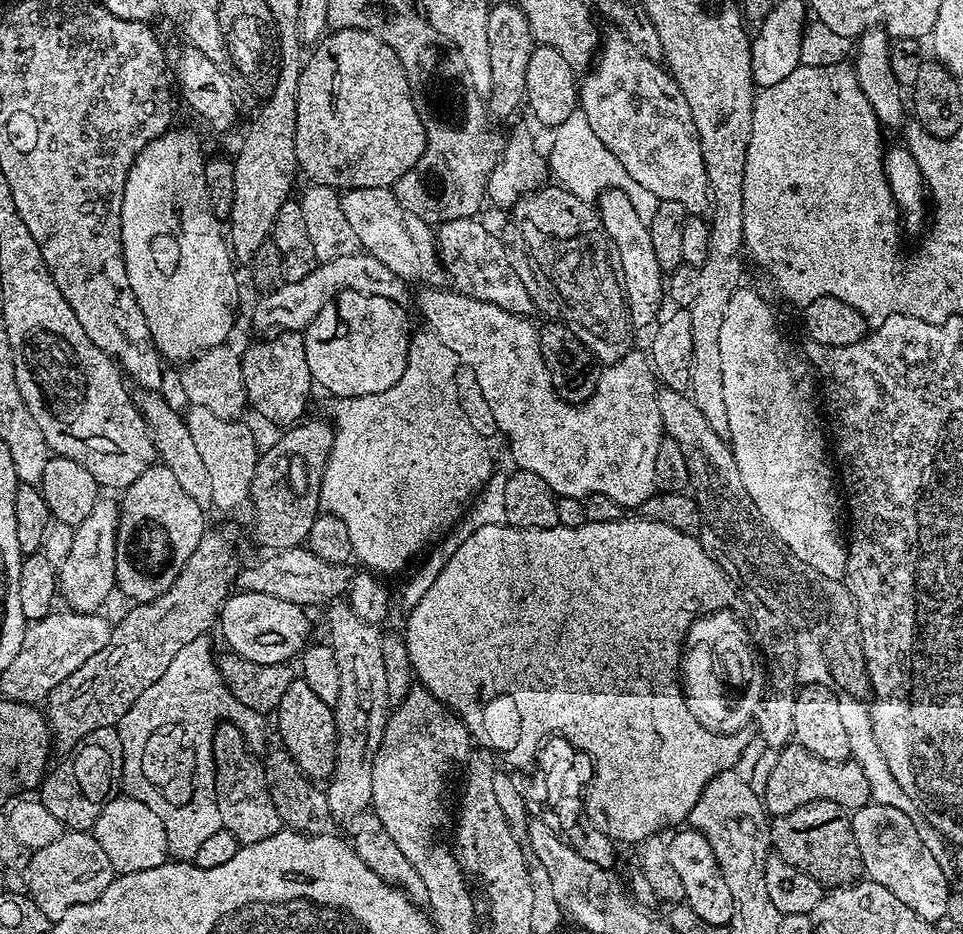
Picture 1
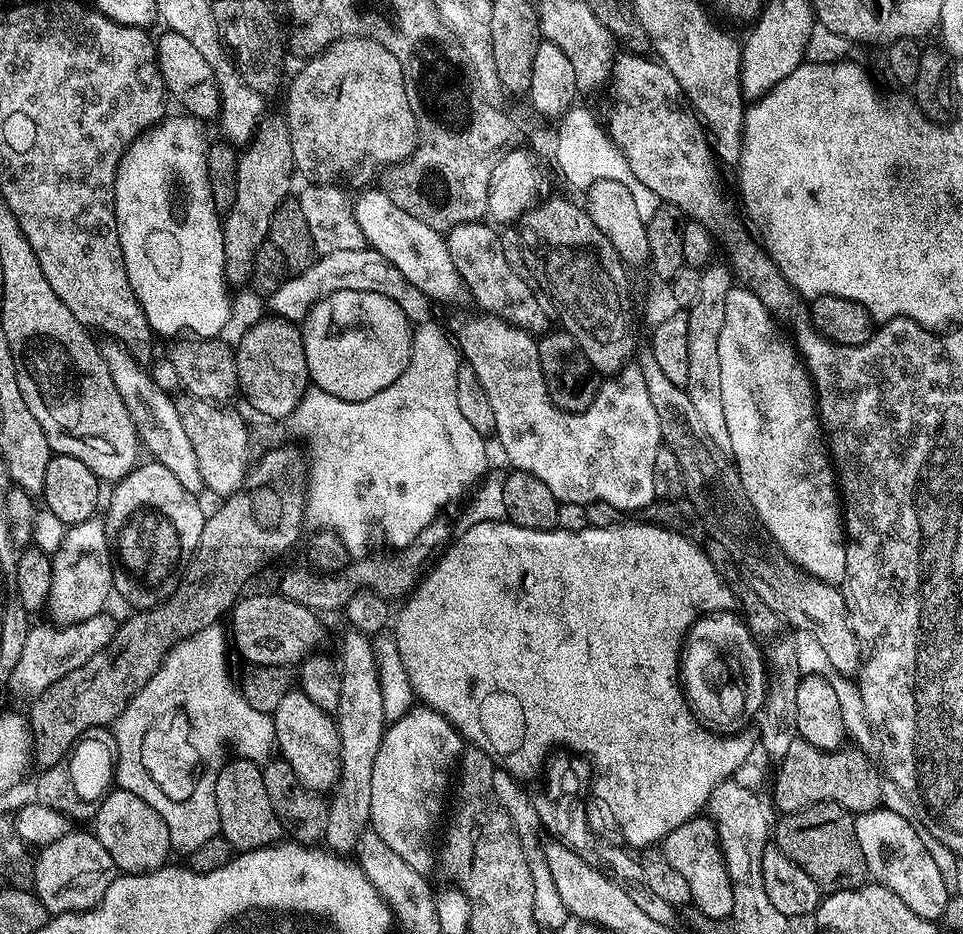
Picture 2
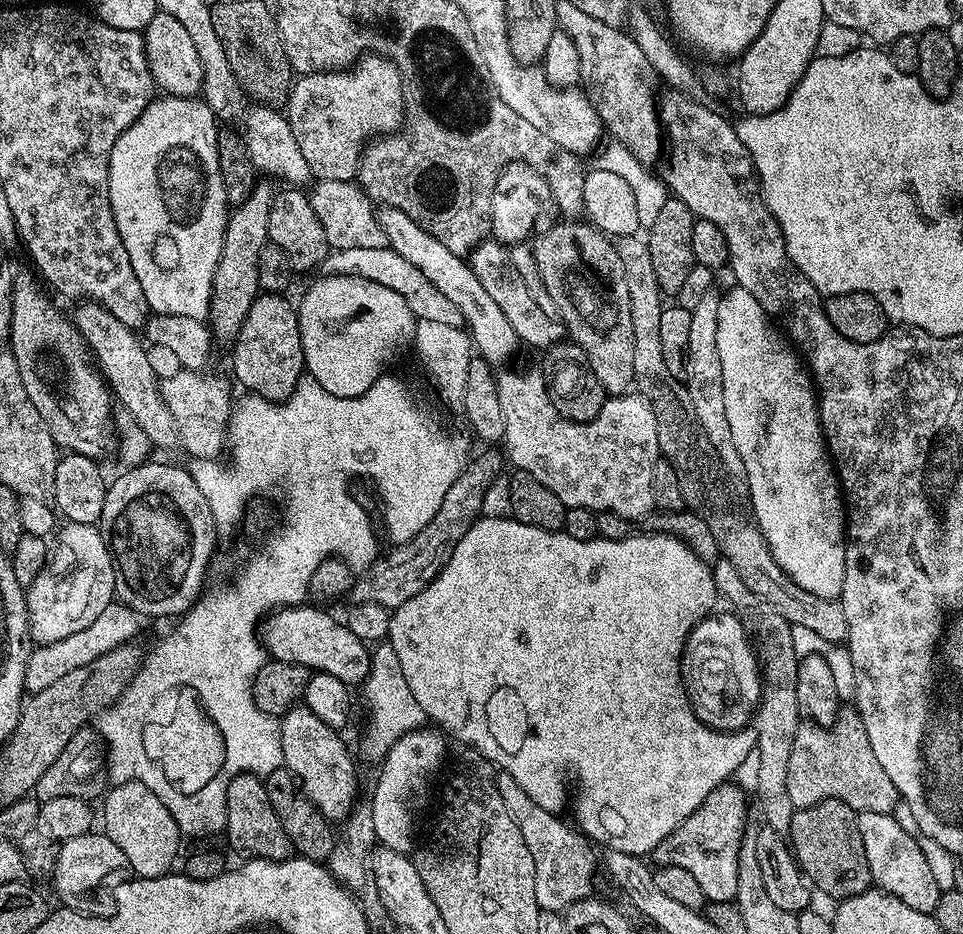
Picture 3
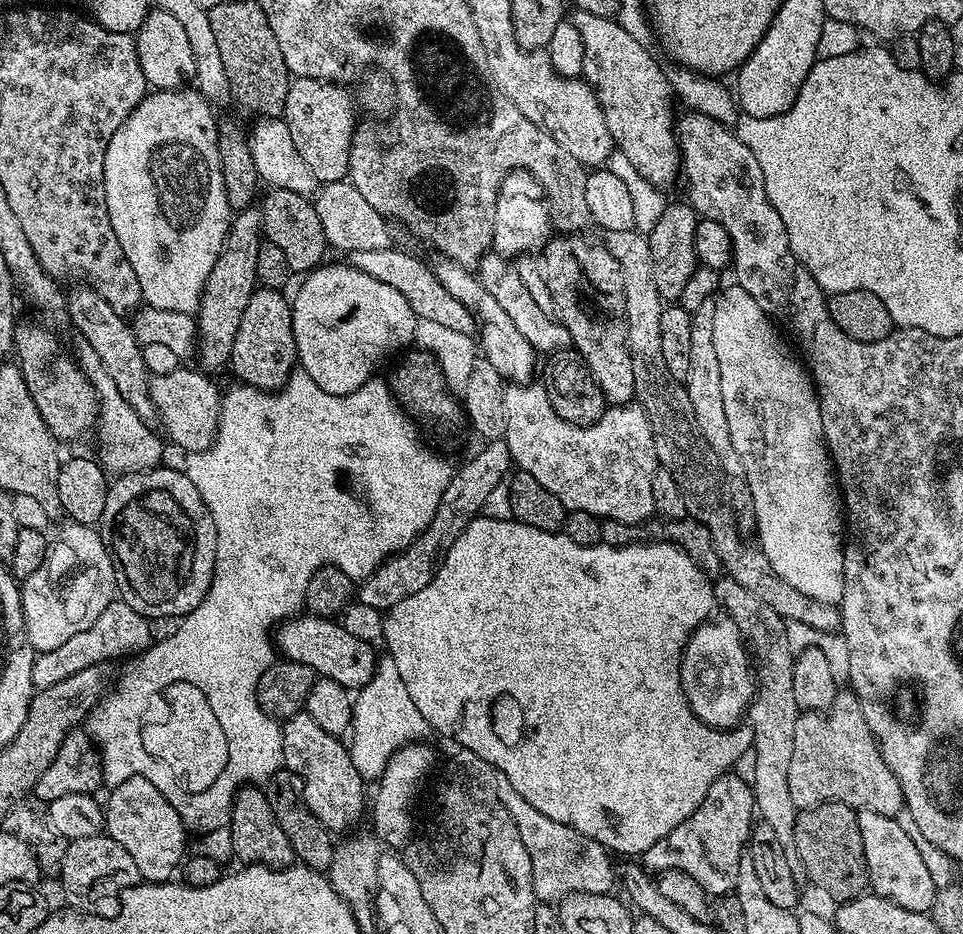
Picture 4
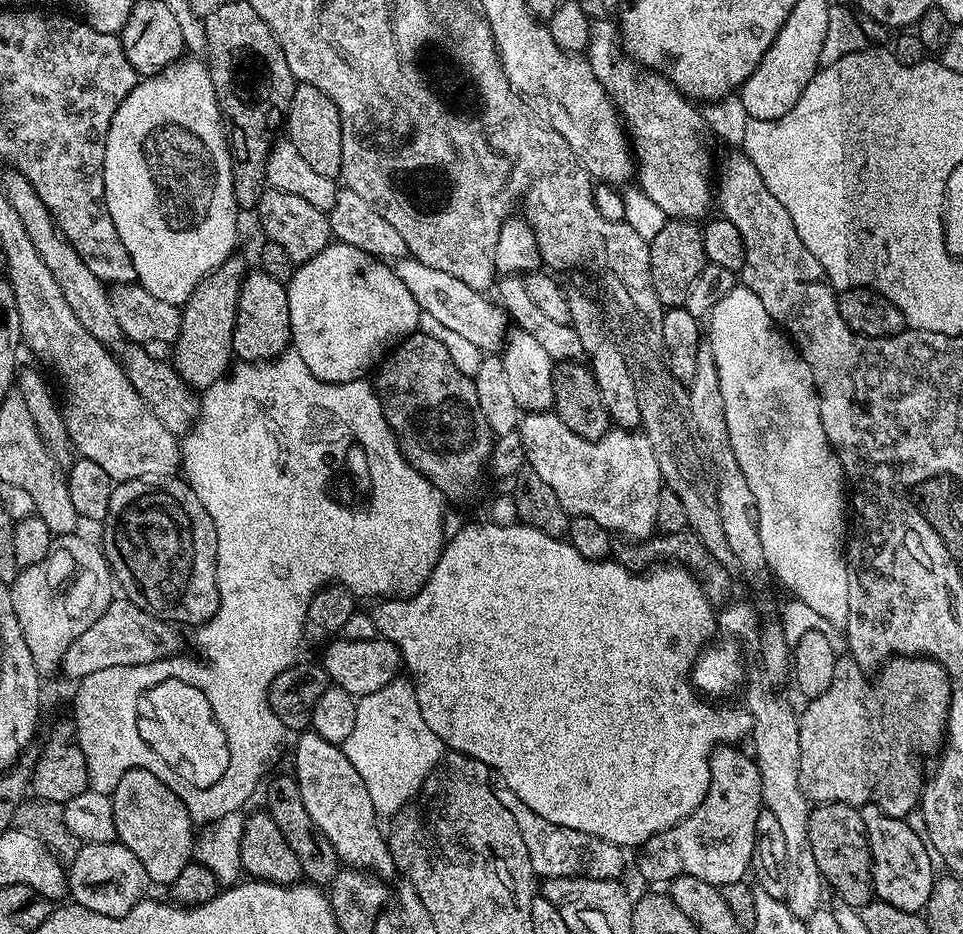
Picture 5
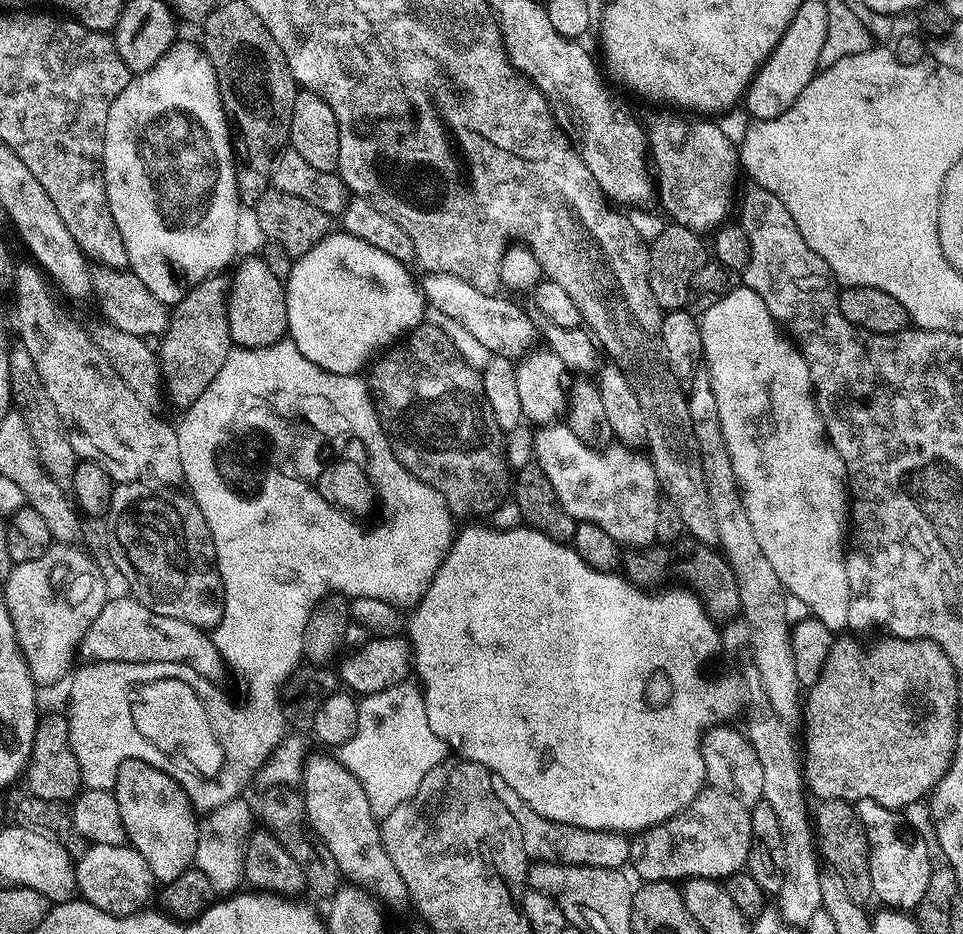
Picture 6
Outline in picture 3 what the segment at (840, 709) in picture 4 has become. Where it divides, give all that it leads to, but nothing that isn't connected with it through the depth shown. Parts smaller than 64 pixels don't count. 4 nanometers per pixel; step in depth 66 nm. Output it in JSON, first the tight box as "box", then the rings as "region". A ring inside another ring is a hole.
{"box":[786,722,898,813],"region":[[[811,722],[801,723],[798,731],[794,734],[794,750],[790,750],[790,770],[786,770],[786,794],[790,794],[790,802],[793,809],[809,808],[823,800],[841,800],[846,802],[846,806],[850,806],[856,813],[862,812],[887,812],[893,811],[892,807],[898,804],[898,793],[894,782],[890,782],[890,778],[886,778],[878,766],[878,758],[874,758],[874,754],[870,750],[870,746],[865,741],[863,731],[856,732],[836,732],[837,730],[829,730]]]}

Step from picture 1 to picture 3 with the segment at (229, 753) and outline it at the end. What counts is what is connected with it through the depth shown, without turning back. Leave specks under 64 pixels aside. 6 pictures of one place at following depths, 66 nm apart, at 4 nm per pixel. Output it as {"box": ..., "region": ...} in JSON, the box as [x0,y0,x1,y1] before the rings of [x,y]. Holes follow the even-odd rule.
{"box":[224,772,294,860],"region":[[[239,772],[236,777],[227,781],[226,790],[226,826],[224,832],[228,836],[228,844],[236,852],[248,852],[249,857],[262,860],[286,860],[293,855],[294,849],[286,830],[282,830],[282,822],[278,822],[278,814],[274,814],[274,806],[270,806],[270,797],[266,795],[263,779],[255,772]]]}

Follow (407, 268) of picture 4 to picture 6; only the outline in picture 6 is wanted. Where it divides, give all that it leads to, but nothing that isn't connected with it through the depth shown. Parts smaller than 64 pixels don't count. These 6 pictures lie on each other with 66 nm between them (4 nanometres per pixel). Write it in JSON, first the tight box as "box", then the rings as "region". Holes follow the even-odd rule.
{"box":[422,272,538,358],"region":[[[430,272],[423,278],[425,280],[422,280],[422,291],[425,301],[431,307],[433,304],[442,315],[457,320],[488,354],[520,358],[533,347],[531,344],[535,342],[536,336],[538,340],[538,328],[532,325],[531,318],[518,305],[503,300],[500,294],[478,290],[470,286],[470,282],[451,276],[449,272]]]}

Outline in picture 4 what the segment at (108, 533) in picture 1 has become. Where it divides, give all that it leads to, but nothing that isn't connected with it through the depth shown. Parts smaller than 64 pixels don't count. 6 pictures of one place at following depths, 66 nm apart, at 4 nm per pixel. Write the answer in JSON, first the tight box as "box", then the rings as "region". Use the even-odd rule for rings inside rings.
{"box":[20,522,118,653],"region":[[[68,522],[65,525],[57,534],[56,540],[54,536],[51,541],[48,558],[44,564],[38,566],[38,570],[34,570],[34,574],[27,576],[20,584],[20,601],[26,634],[37,653],[58,650],[58,646],[63,646],[68,639],[74,638],[74,634],[82,634],[82,630],[94,626],[98,614],[102,614],[102,610],[106,610],[106,606],[110,606],[118,596],[112,556],[108,553],[108,547],[104,545],[99,531],[87,524]]]}

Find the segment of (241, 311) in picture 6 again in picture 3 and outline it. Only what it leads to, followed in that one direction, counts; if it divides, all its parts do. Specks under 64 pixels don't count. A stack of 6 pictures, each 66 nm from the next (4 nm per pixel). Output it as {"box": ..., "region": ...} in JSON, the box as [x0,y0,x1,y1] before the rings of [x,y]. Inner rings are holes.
{"box":[232,294,305,402],"region":[[[261,294],[257,296],[254,306],[250,306],[250,314],[246,314],[246,322],[242,322],[240,332],[236,336],[232,348],[232,372],[242,387],[253,396],[261,396],[264,400],[279,402],[288,400],[290,394],[298,386],[301,376],[305,375],[304,351],[300,337],[300,321],[297,309],[280,294]]]}

